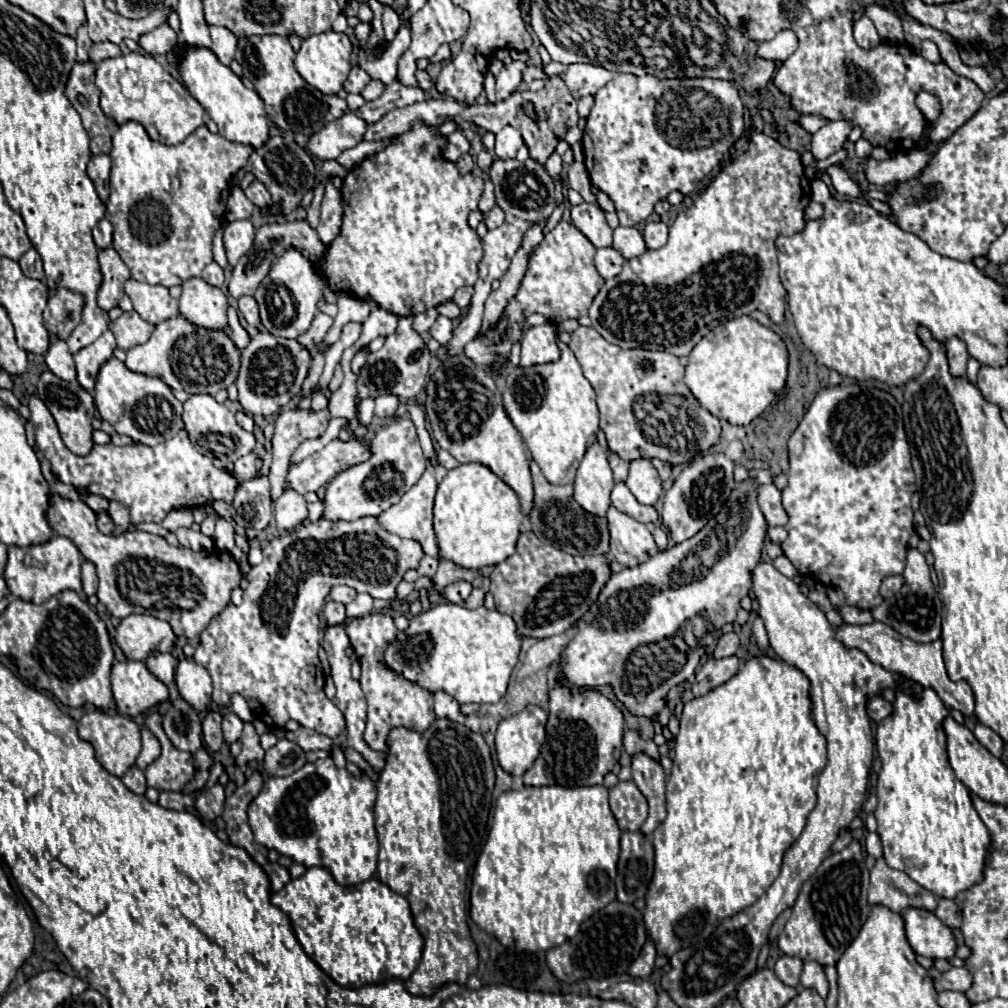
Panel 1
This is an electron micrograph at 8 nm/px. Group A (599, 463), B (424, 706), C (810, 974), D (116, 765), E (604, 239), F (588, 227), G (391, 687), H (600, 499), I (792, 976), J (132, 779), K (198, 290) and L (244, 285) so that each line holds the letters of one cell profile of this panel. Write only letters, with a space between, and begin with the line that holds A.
A H
B G
C
D
E F
I
J
K
L

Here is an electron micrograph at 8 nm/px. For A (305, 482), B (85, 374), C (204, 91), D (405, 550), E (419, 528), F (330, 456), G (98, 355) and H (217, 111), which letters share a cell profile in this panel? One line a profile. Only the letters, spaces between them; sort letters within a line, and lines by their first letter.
A F
B G
C H
D
E

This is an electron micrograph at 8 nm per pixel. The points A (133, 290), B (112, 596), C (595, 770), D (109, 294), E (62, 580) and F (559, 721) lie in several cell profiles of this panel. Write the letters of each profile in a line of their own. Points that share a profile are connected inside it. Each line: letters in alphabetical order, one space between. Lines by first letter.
A
B
C F
D
E

